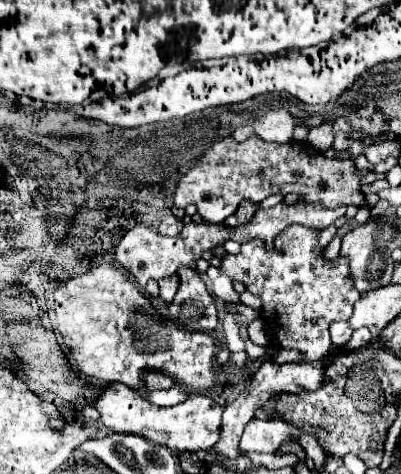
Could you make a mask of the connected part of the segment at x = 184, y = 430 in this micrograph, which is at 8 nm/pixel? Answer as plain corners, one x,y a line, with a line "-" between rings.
114,382
106,388
100,388
96,392
94,408
100,412
100,422
112,430
122,434
136,434
142,438
148,438
156,444
168,446
172,452
198,452
198,450
210,450
218,442
220,432
220,420
224,408
216,404
210,396
202,394
190,394
182,404
178,406
156,406
144,400
136,390
132,390
126,384

